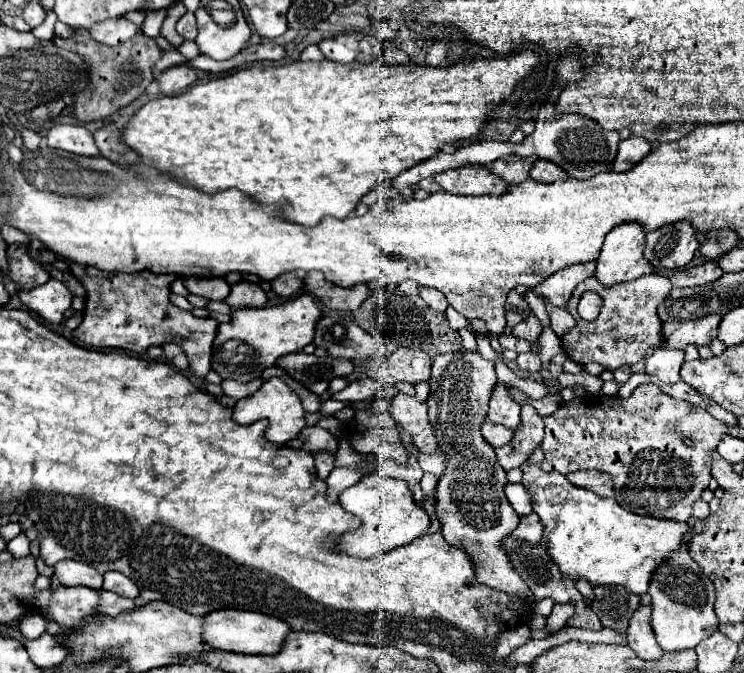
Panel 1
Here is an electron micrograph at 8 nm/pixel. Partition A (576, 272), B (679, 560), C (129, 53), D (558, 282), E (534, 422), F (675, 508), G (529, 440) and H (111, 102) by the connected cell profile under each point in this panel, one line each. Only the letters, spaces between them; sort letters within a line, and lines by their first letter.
A D
B
C H
E G
F

